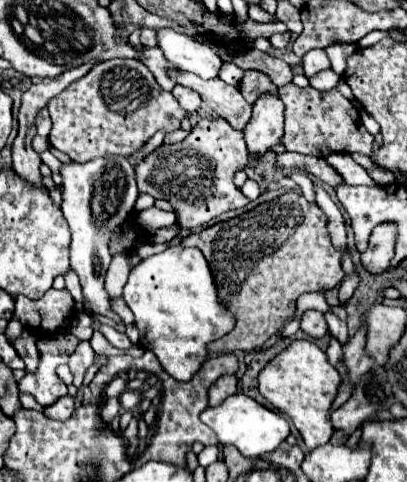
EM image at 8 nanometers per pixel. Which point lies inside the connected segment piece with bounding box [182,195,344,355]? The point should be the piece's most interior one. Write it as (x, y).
(262, 261)

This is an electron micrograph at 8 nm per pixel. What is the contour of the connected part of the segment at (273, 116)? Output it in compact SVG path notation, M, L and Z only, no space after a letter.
M260 97L254 103L254 113L250 123L244 129L244 139L246 139L246 147L250 155L264 155L266 151L270 151L272 147L280 145L280 137L284 135L284 105L280 99L276 97Z

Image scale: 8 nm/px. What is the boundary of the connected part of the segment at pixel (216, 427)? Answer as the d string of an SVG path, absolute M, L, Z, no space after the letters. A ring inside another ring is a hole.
M238 393L228 397L218 407L208 407L200 415L200 419L218 435L220 445L234 445L244 457L258 457L262 453L270 453L278 449L278 445L290 435L290 425L280 413L274 413L256 403L254 399Z

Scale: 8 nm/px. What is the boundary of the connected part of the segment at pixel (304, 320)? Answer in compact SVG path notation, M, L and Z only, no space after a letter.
M308 310L300 317L300 329L310 335L312 339L320 339L328 333L328 325L324 319L324 313L316 310Z

